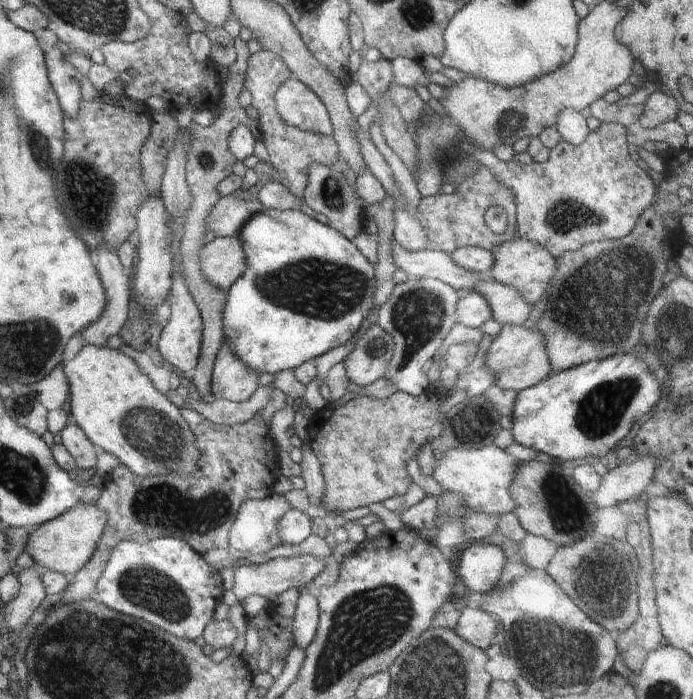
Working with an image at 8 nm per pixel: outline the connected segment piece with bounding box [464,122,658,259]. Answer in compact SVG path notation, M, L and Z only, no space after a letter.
M604 122L600 124L599 130L597 132L588 132L586 140L580 145L572 145L560 140L554 148L549 150L548 160L544 163L532 161L529 164L522 164L522 162L514 160L510 162L502 162L492 151L486 150L486 148L481 148L476 143L470 143L469 147L464 150L468 153L470 159L476 160L477 163L484 164L484 166L488 166L488 168L492 170L492 174L496 176L496 179L500 180L506 188L512 190L516 204L516 236L524 240L542 244L542 246L554 256L554 259L558 258L562 252L573 252L574 250L578 250L580 246L588 244L588 242L620 240L620 238L624 238L624 236L629 234L632 231L632 228L637 224L640 214L642 214L650 204L654 204L656 188L658 188L658 185L654 184L654 180L652 180L652 178L650 178L650 176L638 166L637 162L634 162L630 157L628 151L627 128L622 126L622 124L618 124L618 122Z

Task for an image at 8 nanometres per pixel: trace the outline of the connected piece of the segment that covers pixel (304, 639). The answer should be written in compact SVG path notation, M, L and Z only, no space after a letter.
M314 592L302 593L296 606L296 614L292 620L292 636L294 647L308 648L314 640L319 624L318 600Z

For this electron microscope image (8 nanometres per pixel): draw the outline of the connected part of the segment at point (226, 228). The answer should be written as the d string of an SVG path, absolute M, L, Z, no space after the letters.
M260 180L250 188L250 192L253 196L253 200L250 203L245 201L236 200L232 194L230 196L224 196L219 199L213 210L210 210L208 214L208 231L214 232L216 236L236 236L240 234L240 230L244 228L246 222L262 212L264 208L262 204L258 202L258 190L262 188L263 181Z

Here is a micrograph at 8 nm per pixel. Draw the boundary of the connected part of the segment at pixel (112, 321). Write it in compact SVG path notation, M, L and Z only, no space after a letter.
M98 246L94 253L94 260L96 264L96 270L99 271L100 280L104 284L104 291L106 291L107 305L103 314L93 321L91 325L80 330L75 334L66 347L66 350L78 350L80 351L87 345L107 345L107 341L113 335L122 335L122 331L126 326L126 322L130 311L132 310L132 290L128 288L128 272L125 271L120 258L118 258L119 252L114 250L108 250L106 246Z

